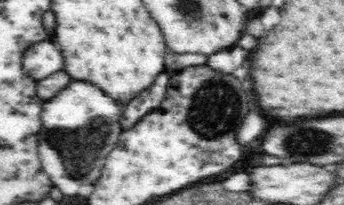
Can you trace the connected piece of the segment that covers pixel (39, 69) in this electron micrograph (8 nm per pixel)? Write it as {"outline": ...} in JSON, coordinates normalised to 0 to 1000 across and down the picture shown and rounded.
{"outline":[[[125,195],[78,234],[78,254],[67,254],[67,302],[61,302],[67,346],[102,390],[125,390],[172,341],[186,341],[189,307],[177,239],[166,224],[154,200]]]}

